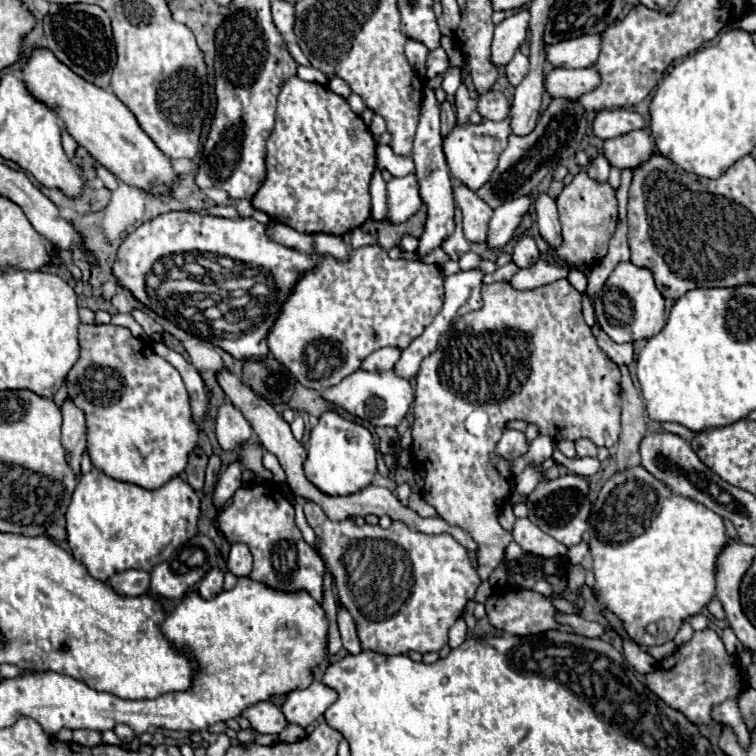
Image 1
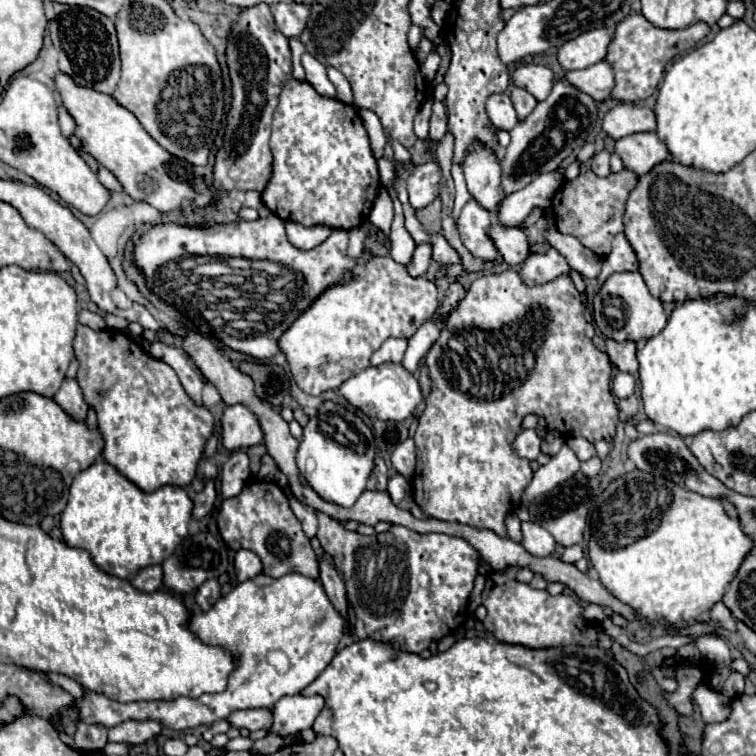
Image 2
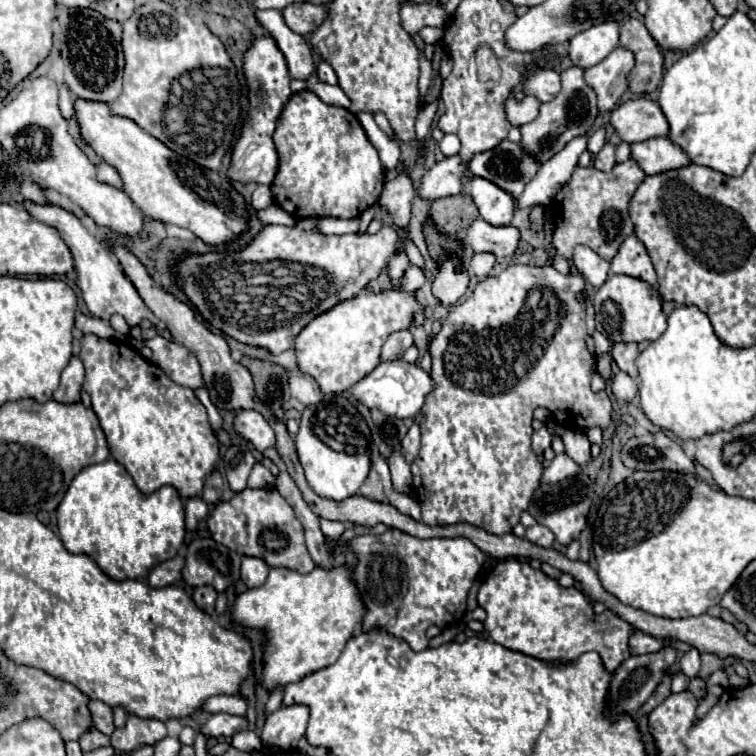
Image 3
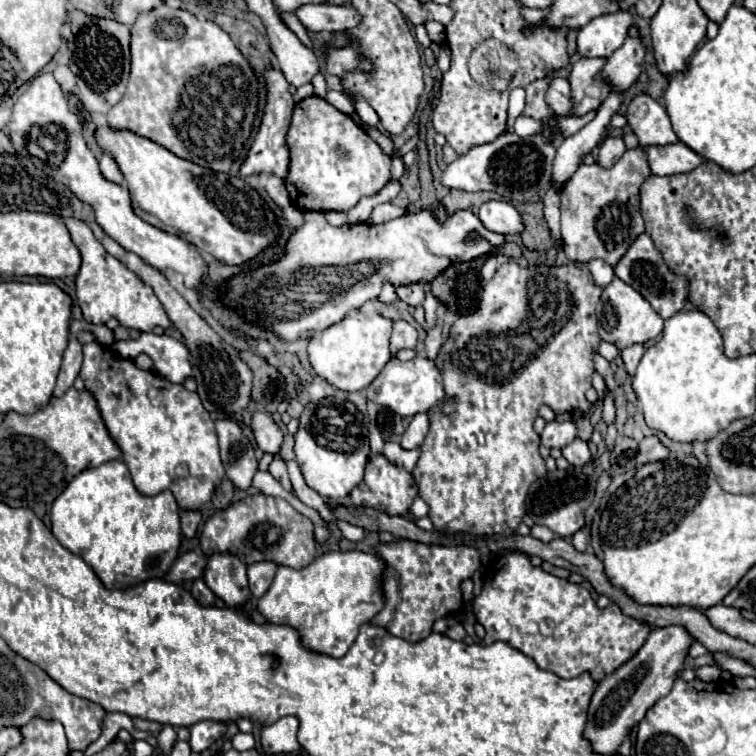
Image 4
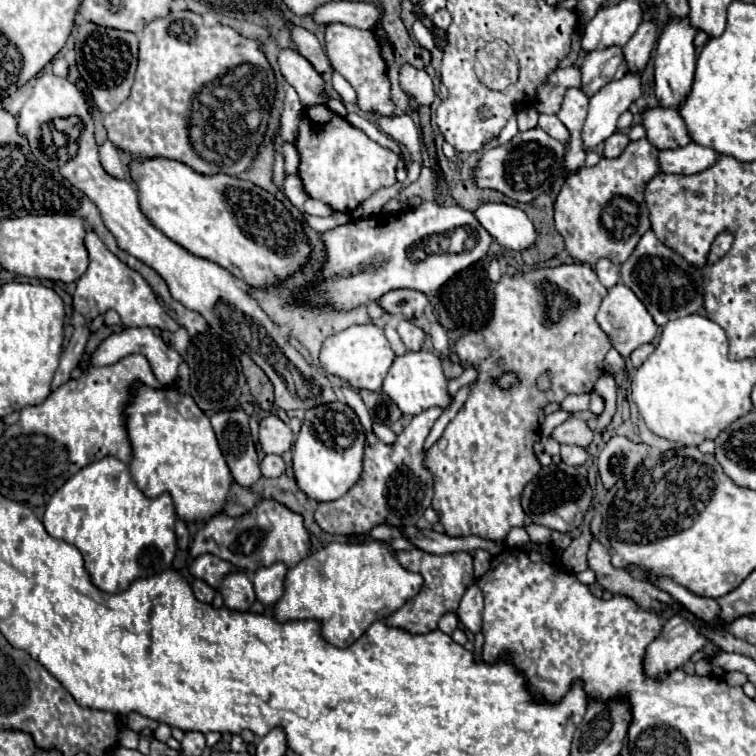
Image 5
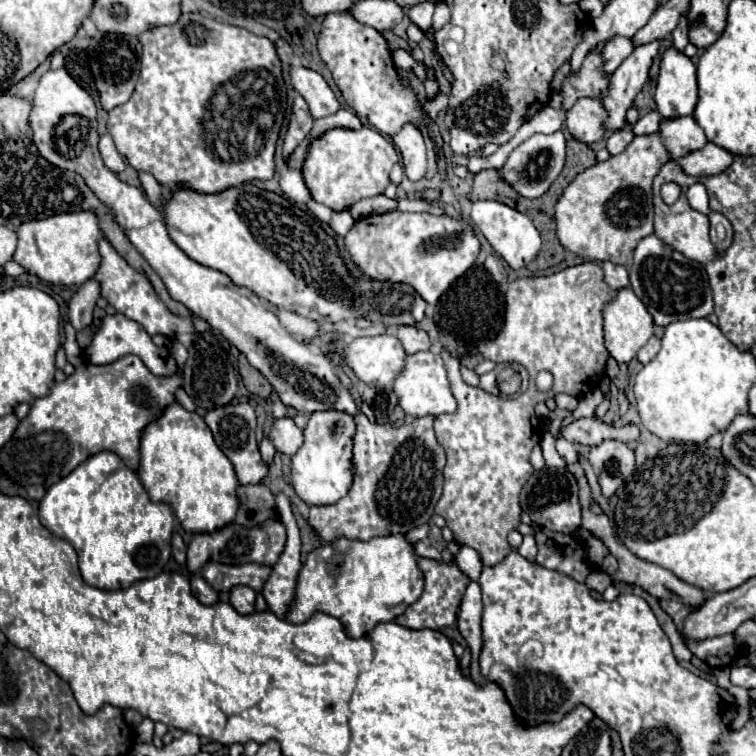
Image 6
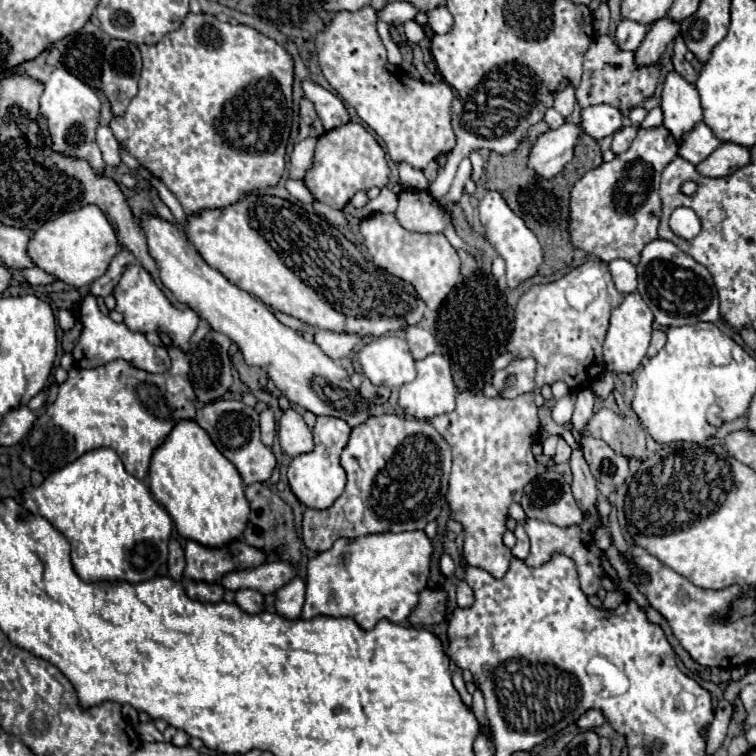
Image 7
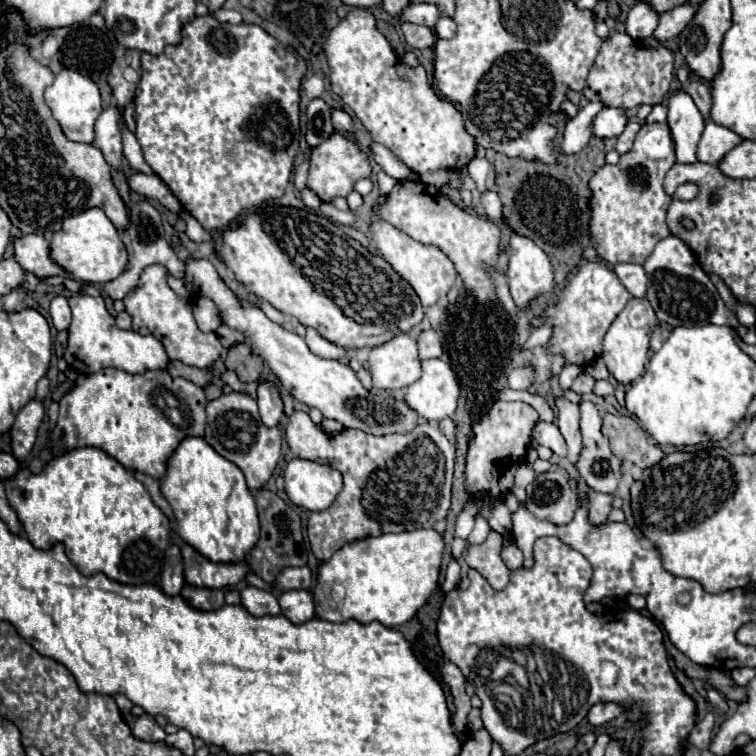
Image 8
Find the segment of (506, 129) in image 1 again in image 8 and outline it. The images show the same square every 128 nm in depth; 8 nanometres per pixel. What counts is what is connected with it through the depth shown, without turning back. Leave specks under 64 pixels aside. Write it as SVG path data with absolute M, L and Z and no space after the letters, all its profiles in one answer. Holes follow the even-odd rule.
M473 158L468 164L469 176L475 182L480 192L486 193L487 189L484 185L484 179L489 169L489 162L486 158ZM512 234L510 242L510 262L508 262L508 286L514 302L526 306L532 298L544 292L552 292L554 274L552 264L542 248L528 240L528 236Z

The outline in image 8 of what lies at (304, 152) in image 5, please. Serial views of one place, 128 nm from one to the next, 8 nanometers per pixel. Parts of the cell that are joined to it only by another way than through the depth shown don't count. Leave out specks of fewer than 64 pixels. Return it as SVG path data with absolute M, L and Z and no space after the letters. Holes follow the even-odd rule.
M334 132L328 140L320 142L312 150L312 162L310 162L306 186L312 192L316 192L322 202L330 202L338 196L348 196L354 190L354 182L358 182L360 178L370 178L370 174L372 174L370 156L368 156L368 152L364 152L360 148L356 136Z

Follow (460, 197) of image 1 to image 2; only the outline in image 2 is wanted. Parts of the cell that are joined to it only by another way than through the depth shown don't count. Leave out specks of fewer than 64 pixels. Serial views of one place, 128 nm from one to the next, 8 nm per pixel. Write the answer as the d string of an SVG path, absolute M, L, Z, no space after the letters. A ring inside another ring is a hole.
M470 198L456 222L462 244L482 260L494 260L498 256L498 250L488 236L488 228L494 224L494 220L496 218L492 212L488 212L474 198Z

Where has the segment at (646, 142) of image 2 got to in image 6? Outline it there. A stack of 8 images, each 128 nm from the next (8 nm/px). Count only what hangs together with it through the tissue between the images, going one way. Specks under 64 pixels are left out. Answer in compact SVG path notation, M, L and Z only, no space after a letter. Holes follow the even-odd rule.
M708 142L702 150L690 152L688 156L678 158L676 162L684 172L688 172L688 176L712 176L724 172L724 168L732 164L732 160L734 156L728 150Z

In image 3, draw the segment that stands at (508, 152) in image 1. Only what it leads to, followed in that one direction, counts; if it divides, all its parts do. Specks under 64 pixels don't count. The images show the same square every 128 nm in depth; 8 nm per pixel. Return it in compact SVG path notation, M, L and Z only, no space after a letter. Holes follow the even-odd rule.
M576 66L568 68L560 74L560 80L562 80L562 90L558 92L558 96L548 104L540 104L536 120L520 126L520 134L522 134L520 144L524 144L524 148L528 148L528 152L532 152L536 160L540 160L540 164L556 156L556 152L560 152L572 138L588 136L594 130L598 118L596 94L584 82L584 68L576 68Z

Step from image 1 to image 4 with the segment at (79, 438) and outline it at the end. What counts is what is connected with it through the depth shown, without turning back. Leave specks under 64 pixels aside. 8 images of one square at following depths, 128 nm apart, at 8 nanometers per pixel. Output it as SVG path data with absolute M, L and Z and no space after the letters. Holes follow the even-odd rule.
M70 338L68 348L64 352L64 360L62 360L62 368L58 374L58 382L54 388L54 396L64 396L64 392L68 388L72 388L74 378L78 376L82 366L82 344L76 338Z

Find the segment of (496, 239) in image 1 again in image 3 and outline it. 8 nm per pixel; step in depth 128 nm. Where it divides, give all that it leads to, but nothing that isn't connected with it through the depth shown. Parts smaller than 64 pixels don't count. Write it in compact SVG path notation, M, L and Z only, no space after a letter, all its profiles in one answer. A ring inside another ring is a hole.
M580 136L572 140L552 160L542 164L540 172L536 172L536 176L532 178L532 184L528 184L528 188L524 188L524 192L518 198L514 198L514 206L516 208L546 206L556 196L556 192L570 180L578 162L578 154L586 150L586 142L588 138Z

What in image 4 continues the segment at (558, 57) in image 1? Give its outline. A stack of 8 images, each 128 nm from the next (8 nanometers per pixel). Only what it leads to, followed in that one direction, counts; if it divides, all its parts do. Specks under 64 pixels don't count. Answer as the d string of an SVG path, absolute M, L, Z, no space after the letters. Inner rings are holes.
M616 12L600 16L578 30L576 46L582 58L608 58L618 50L628 38L628 28L632 26L632 16L628 12Z

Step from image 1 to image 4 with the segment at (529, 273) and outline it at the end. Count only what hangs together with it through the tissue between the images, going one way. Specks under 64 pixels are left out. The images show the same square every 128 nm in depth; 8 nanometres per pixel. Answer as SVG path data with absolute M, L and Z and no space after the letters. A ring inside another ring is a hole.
M640 146L626 150L612 168L602 168L600 164L580 164L574 176L560 188L562 250L568 260L588 262L600 258L614 266L626 254L636 236L644 232L638 190L648 176L650 168Z

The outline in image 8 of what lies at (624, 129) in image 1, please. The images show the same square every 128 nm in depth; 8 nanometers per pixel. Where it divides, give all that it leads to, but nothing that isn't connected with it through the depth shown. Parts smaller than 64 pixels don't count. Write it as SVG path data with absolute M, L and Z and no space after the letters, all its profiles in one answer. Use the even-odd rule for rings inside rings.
M712 120L706 122L706 128L702 132L698 150L696 150L696 158L700 162L708 162L708 164L718 164L720 158L724 154L728 154L736 144L740 144L742 138L738 134L734 134L732 130L714 124Z

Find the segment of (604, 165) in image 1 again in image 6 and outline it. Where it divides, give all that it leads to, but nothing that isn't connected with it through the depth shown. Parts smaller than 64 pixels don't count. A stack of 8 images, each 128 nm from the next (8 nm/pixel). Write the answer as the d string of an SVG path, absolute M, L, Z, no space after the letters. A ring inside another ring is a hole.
M628 128L616 130L616 132L608 134L608 146L606 148L610 154L620 154L632 142L632 138L634 138L632 130L628 130Z

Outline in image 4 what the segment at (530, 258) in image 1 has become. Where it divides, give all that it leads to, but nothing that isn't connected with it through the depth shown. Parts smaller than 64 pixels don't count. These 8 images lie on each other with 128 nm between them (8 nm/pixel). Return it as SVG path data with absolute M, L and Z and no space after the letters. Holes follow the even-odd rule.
M422 210L380 226L352 224L338 228L330 226L322 212L304 212L304 224L290 234L282 258L260 266L272 272L268 284L276 290L264 292L264 304L252 312L256 320L250 320L250 324L274 332L284 342L294 342L298 338L306 340L340 322L350 308L360 308L366 300L376 298L384 282L392 282L394 286L424 280L432 282L434 276L450 264L488 254L504 242L504 234L490 232L480 218L468 210L448 216L444 224L440 224L432 212ZM360 262L374 264L374 272L360 272L356 280L356 266Z

